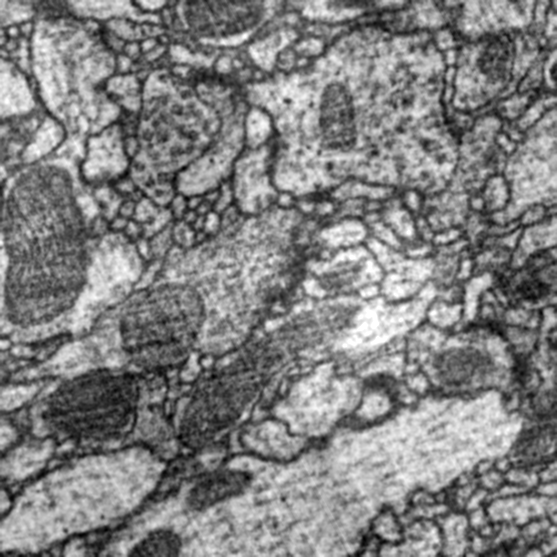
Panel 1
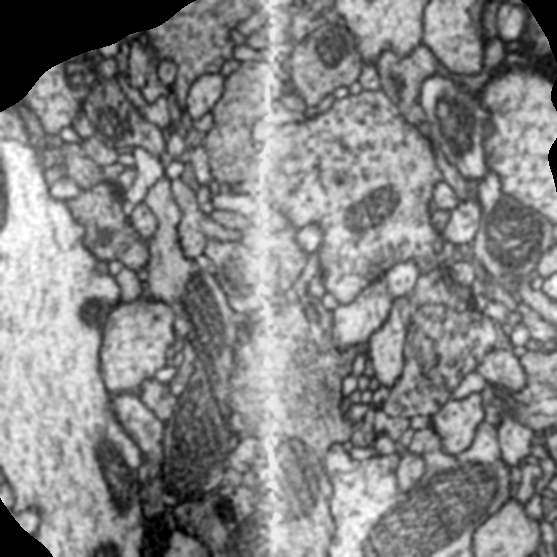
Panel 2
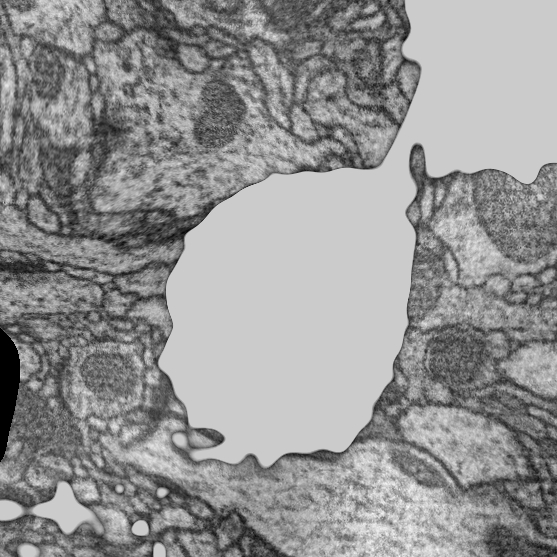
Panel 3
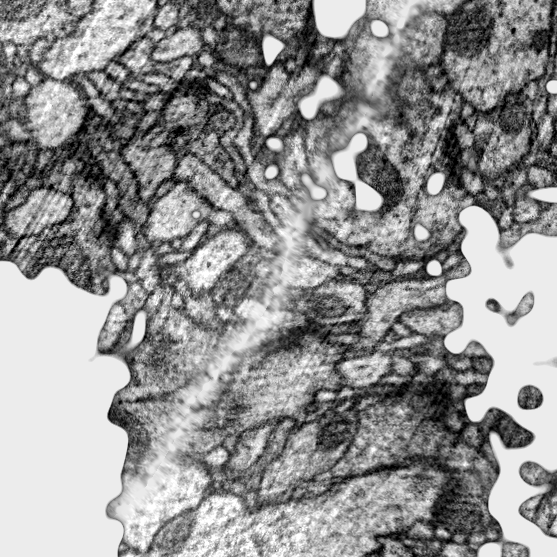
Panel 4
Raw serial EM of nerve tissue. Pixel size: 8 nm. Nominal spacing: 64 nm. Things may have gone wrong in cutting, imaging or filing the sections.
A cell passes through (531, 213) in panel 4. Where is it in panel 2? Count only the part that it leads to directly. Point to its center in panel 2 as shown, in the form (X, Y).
(201, 97)

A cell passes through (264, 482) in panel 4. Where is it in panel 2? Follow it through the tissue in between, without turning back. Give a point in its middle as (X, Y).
(137, 330)

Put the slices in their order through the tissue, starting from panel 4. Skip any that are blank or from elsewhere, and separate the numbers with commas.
4, 3, 1, 2

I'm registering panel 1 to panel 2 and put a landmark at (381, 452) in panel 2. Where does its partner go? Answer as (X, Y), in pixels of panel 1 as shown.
(134, 235)

